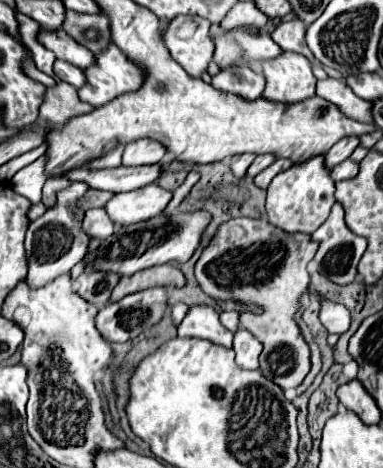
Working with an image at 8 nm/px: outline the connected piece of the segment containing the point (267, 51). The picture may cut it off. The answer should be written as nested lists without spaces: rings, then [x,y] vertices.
[[[212,25],[210,33],[216,37],[216,53],[214,53],[214,63],[218,65],[218,69],[226,69],[230,67],[236,59],[246,57],[246,59],[256,59],[256,61],[264,61],[264,59],[272,59],[282,55],[282,47],[278,47],[268,33],[260,35],[260,37],[252,37],[248,33],[248,27],[240,27],[240,29],[232,29],[232,31],[224,31],[220,25]]]

